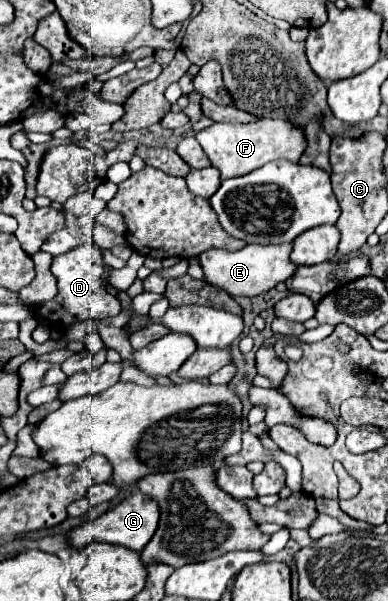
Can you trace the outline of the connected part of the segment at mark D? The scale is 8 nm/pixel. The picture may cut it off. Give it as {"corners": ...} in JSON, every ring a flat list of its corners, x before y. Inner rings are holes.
{"corners":[[83,244,83,246,73,248,71,252,65,252,57,258,53,258,51,272,57,278,57,288,59,288,59,294,53,300,55,300,55,304,59,304,61,310,71,314,73,318,103,320,103,318,117,316,121,312,119,300,103,288,103,282,101,282,103,258,101,258,101,250,97,246]]}

